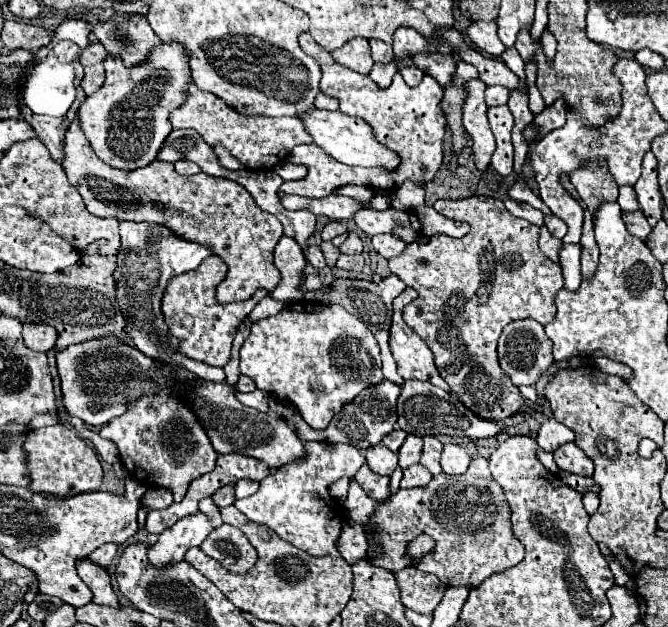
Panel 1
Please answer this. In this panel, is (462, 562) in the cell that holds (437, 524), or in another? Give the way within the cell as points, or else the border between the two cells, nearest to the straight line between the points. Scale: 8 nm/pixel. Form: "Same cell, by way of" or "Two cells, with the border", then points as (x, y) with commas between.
Same cell, by way of (463, 536)

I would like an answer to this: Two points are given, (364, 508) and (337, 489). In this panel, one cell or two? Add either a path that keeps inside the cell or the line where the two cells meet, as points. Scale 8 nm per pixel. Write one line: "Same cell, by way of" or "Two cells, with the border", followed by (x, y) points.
Two cells, with the border (342, 502), (347, 498), (351, 477)

